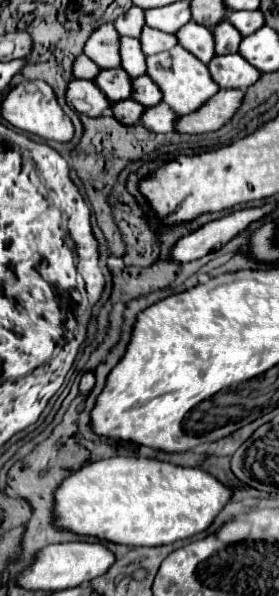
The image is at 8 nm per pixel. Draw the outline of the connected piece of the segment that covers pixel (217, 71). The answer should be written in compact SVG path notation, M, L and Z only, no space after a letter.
M239 53L217 55L215 61L209 63L209 69L211 77L215 77L215 81L225 89L247 89L261 77L261 71L249 61L243 61Z

